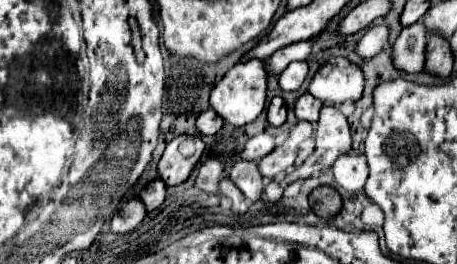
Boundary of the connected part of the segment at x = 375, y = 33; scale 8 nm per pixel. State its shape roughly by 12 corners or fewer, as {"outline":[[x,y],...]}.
{"outline":[[372,26],[360,38],[356,52],[376,56],[388,42],[388,26]]}

